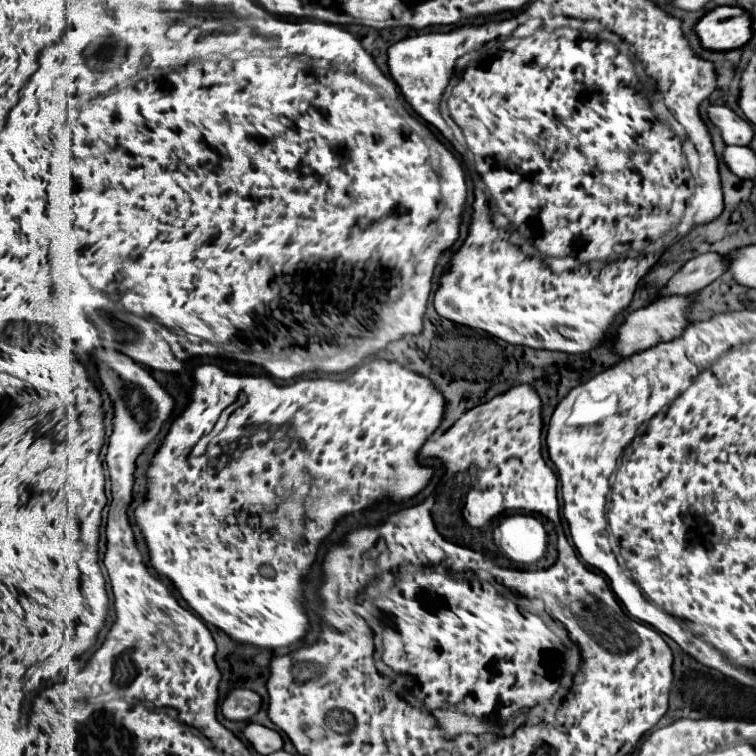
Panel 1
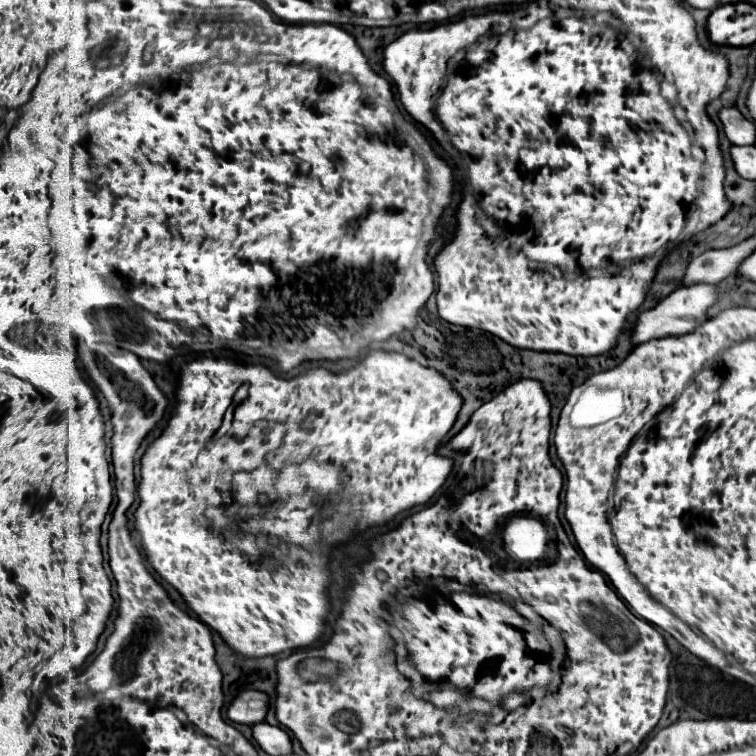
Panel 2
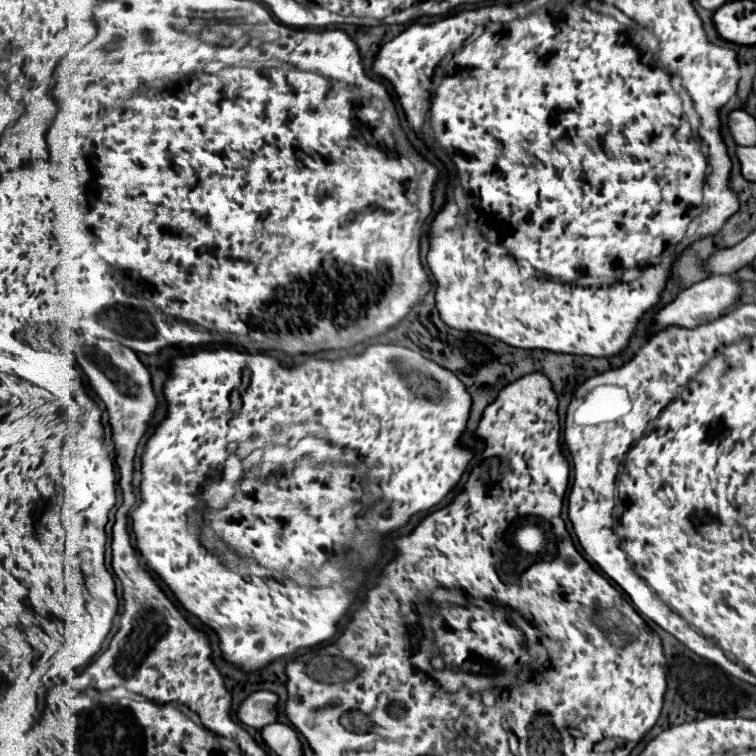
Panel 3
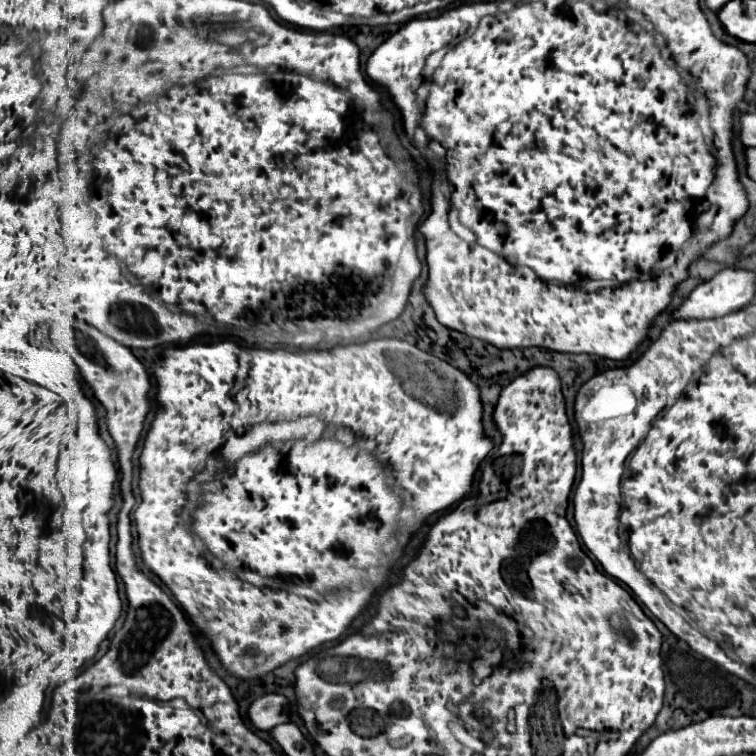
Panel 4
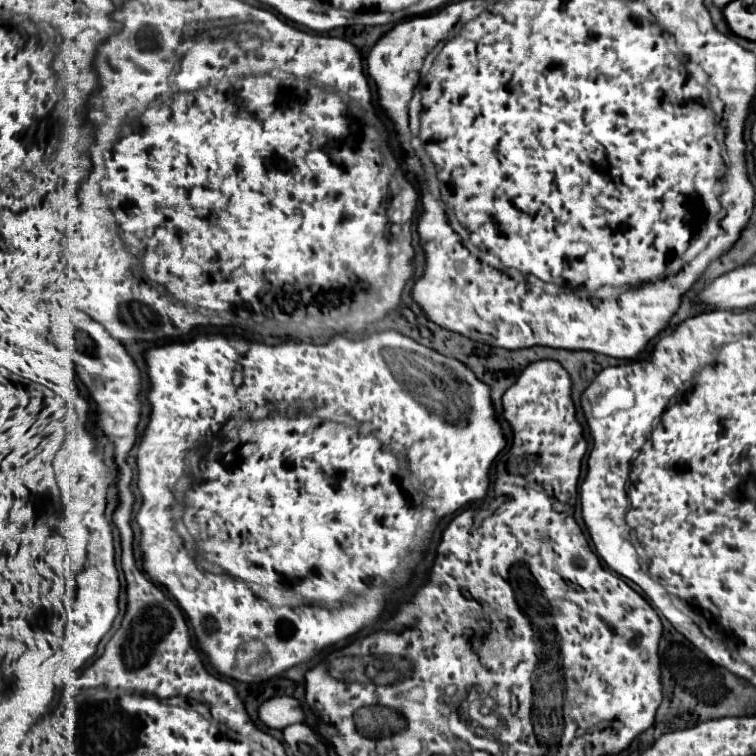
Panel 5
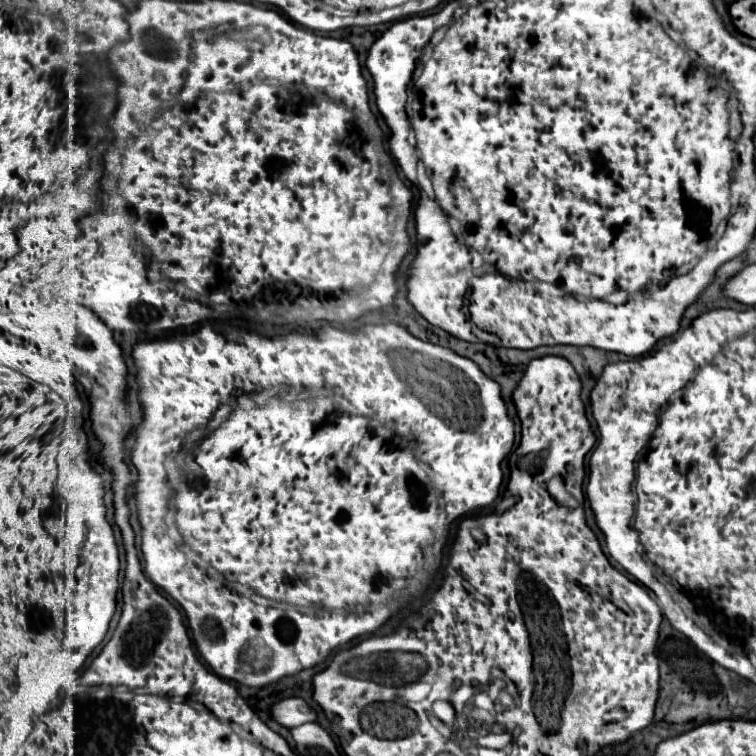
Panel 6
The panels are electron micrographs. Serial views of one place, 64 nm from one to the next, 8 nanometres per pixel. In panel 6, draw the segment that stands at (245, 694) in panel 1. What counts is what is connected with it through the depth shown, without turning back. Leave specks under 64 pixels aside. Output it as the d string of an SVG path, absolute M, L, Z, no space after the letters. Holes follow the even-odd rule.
M284 698L270 708L270 716L284 728L294 728L316 720L316 712L302 698Z

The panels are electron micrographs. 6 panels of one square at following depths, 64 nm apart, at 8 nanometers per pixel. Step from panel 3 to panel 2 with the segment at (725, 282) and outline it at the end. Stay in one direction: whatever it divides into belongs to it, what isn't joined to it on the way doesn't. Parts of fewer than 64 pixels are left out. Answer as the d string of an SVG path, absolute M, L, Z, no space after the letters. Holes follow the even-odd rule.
M696 284L692 288L678 288L664 300L660 300L654 308L644 310L638 314L636 324L632 328L632 344L644 344L656 338L668 338L668 336L682 336L694 330L694 326L700 326L706 320L706 310L716 302L716 286L712 284Z

